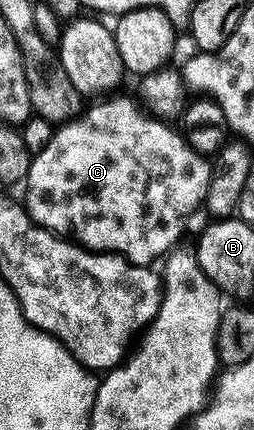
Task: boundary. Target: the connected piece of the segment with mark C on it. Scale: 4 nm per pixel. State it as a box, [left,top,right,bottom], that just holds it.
[22,99,214,265]

